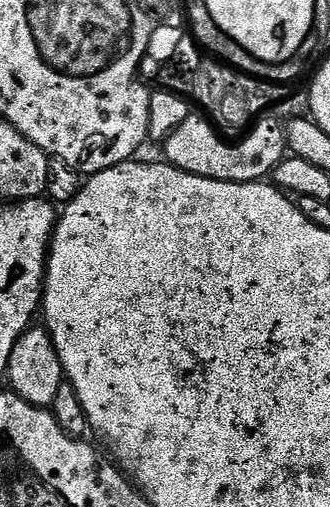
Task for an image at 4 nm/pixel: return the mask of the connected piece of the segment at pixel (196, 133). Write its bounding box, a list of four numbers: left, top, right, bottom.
[165,112,287,182]

